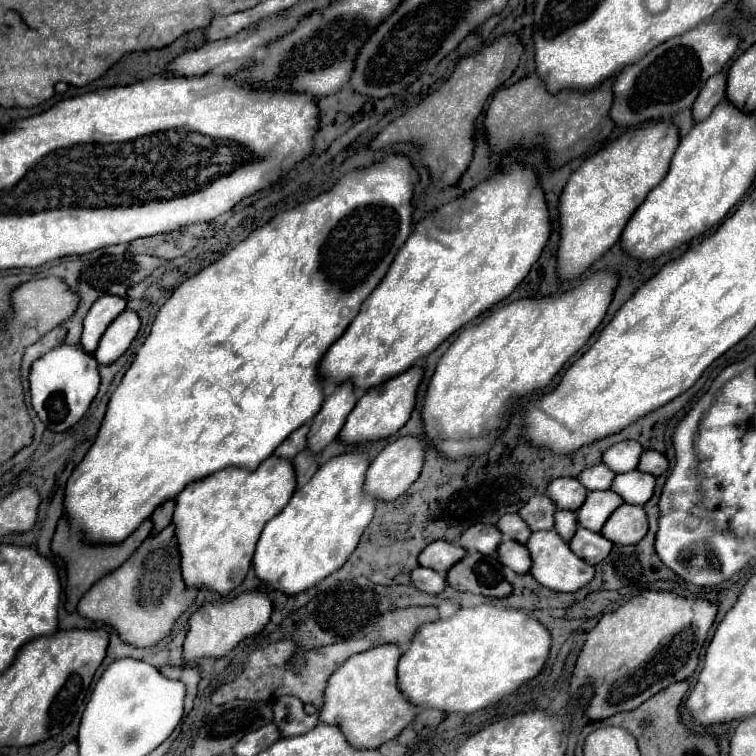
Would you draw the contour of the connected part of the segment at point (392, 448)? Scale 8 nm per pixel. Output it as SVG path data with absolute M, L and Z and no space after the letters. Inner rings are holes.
M405 436L389 442L369 466L365 490L373 492L379 500L395 500L397 496L401 496L419 478L425 464L425 448L427 444L421 436Z

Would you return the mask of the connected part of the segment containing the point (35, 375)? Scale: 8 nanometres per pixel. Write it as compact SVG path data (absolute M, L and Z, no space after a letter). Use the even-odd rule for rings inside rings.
M61 344L59 348L49 350L31 364L29 386L31 404L41 422L53 432L63 432L81 420L91 400L95 398L99 390L99 366L93 354L83 352L79 344Z

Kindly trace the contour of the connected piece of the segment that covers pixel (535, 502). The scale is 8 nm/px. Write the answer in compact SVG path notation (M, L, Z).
M533 496L521 510L519 516L529 524L533 532L555 528L555 502L549 496Z

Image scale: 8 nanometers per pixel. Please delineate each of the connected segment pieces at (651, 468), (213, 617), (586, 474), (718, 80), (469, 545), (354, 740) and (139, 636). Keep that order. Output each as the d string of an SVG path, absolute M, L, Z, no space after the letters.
M647 450L643 452L641 456L641 462L639 462L639 470L641 472L649 472L653 476L661 476L669 470L669 460L665 458L665 454L661 452L655 452L655 450Z
M249 590L237 594L229 602L207 602L189 618L189 632L185 638L185 658L195 660L201 656L219 658L233 650L239 640L257 634L269 622L273 604L269 594L259 590Z
M595 464L591 468L585 468L579 474L579 482L587 490L609 490L613 478L615 478L615 472L611 472L611 468L607 468L605 464Z
M717 72L715 76L711 76L711 80L707 80L707 84L703 86L703 90L699 92L695 104L693 104L693 118L699 122L703 118L707 118L707 114L711 112L711 108L725 98L725 88L727 88L727 76L723 72Z
M475 524L467 528L461 536L461 546L469 552L475 548L477 552L493 554L501 542L503 542L503 534L499 532L499 528L491 524Z
M385 644L385 646L377 646L377 648L371 648L367 652L361 652L361 654L347 658L327 680L325 700L323 700L323 706L319 710L319 722L339 726L341 732L345 734L347 742L353 748L379 748L383 742L395 738L415 716L413 706L397 690L395 668L397 668L399 654L401 654L399 646Z
M169 524L159 534L147 536L127 562L91 586L77 610L81 616L111 624L133 646L153 646L171 632L175 618L191 606L197 594L197 588L189 588L183 582L179 564L181 554L175 524Z

